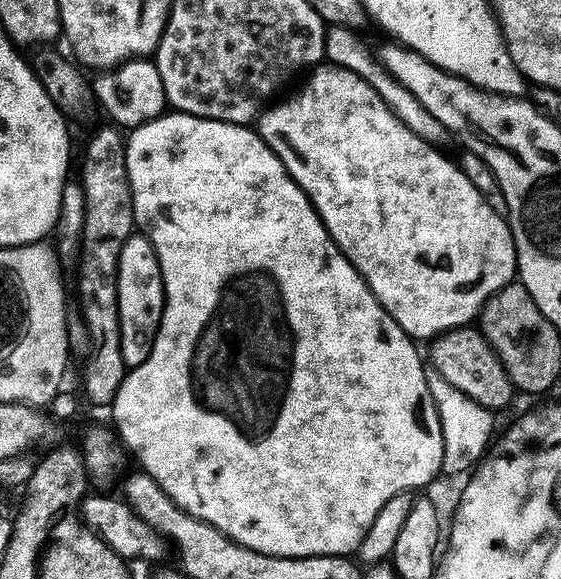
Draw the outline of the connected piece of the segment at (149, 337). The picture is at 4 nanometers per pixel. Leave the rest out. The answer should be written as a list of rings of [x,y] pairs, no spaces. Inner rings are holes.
[[[133,234],[122,246],[122,254],[116,267],[116,301],[120,311],[120,349],[129,369],[142,366],[150,358],[150,350],[160,329],[164,313],[164,279],[160,263],[154,254],[154,246],[147,235]]]

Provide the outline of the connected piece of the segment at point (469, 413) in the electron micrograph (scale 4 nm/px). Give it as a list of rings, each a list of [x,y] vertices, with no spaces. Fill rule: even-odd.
[[[425,367],[424,373],[426,374],[426,386],[432,395],[432,401],[442,426],[442,438],[444,439],[443,471],[467,472],[475,469],[485,453],[489,451],[490,441],[493,439],[493,413],[478,402],[474,402],[474,398],[462,394],[462,390],[450,386],[450,382],[446,382],[446,378],[442,378],[442,374],[436,368]]]

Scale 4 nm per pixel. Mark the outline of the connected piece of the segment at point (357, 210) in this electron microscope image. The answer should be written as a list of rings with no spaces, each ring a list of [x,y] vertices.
[[[317,67],[303,81],[303,83],[305,82],[304,89],[297,96],[273,103],[259,117],[258,131],[260,137],[272,147],[276,157],[282,161],[286,170],[294,178],[296,185],[307,194],[313,208],[320,215],[320,219],[324,221],[324,229],[327,230],[328,237],[339,246],[341,254],[351,262],[354,270],[358,270],[358,274],[366,282],[366,286],[370,286],[374,298],[378,298],[378,302],[386,310],[386,314],[390,314],[390,318],[394,318],[394,322],[398,322],[398,326],[402,326],[406,335],[412,337],[413,341],[416,342],[421,342],[420,340],[428,342],[443,335],[444,332],[451,331],[452,328],[463,328],[471,325],[479,317],[484,303],[498,290],[502,290],[506,285],[513,283],[514,277],[517,275],[516,247],[514,246],[512,231],[508,228],[507,219],[494,212],[488,205],[485,194],[476,188],[474,182],[467,176],[459,163],[451,164],[436,149],[436,146],[433,146],[418,134],[411,132],[384,105],[384,99],[363,78],[345,68],[324,67]]]

